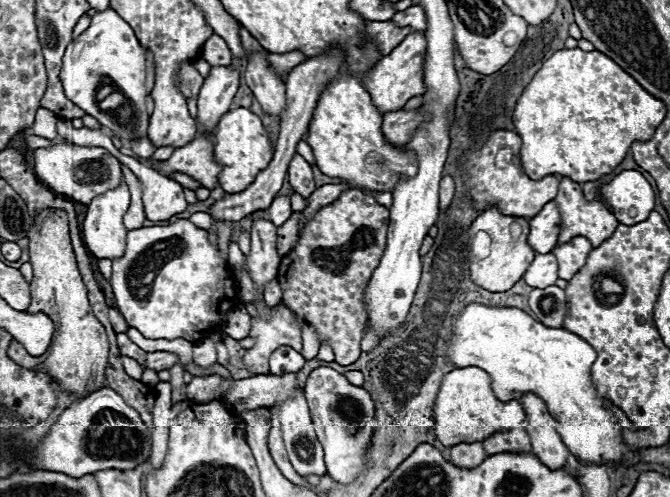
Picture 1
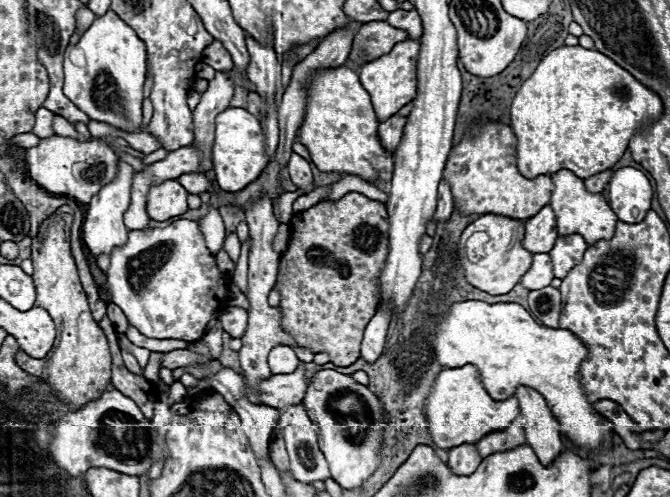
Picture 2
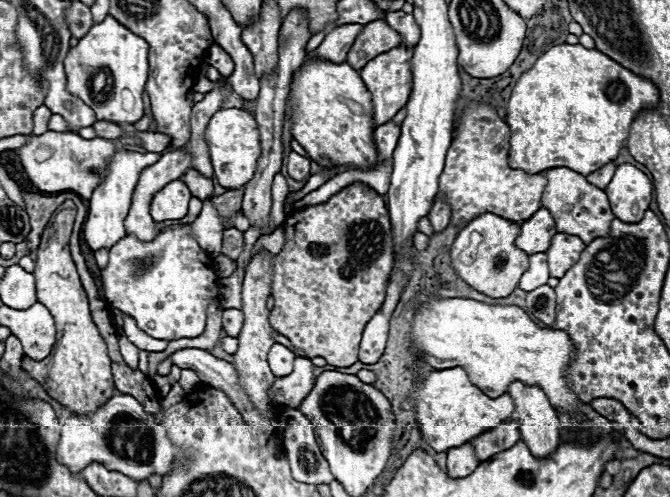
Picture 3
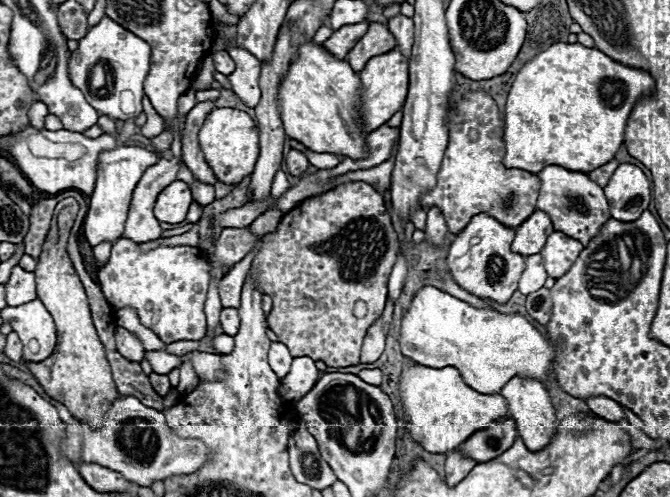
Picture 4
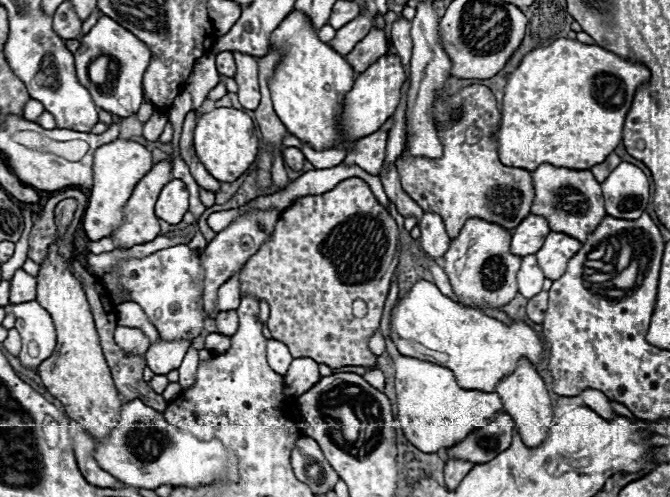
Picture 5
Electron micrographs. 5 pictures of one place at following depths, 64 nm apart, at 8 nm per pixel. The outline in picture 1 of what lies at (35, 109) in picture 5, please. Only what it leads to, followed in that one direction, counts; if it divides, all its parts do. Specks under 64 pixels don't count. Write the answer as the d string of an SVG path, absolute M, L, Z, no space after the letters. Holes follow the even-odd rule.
M40 108L40 110L36 112L36 120L34 120L32 132L34 132L36 136L54 140L54 138L58 136L58 134L56 134L56 122L58 122L58 116L56 116L56 114L52 114L50 110Z

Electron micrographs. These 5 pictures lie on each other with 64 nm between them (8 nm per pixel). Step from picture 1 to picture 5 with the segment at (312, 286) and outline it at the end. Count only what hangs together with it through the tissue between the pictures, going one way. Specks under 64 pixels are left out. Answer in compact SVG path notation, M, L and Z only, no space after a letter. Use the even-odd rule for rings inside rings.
M348 178L344 182L340 182L334 190L324 192L324 194L308 194L302 196L298 200L292 202L290 208L286 208L276 224L276 230L272 234L272 238L244 264L242 272L240 272L240 296L254 296L256 300L264 300L270 306L270 318L268 318L268 328L272 332L272 338L284 342L290 348L290 354L294 358L312 358L318 364L328 364L330 368L342 368L342 366L368 366L374 368L376 366L376 356L370 352L368 348L368 340L372 338L372 334L378 330L380 326L380 318L382 318L382 308L384 308L384 300L388 296L388 288L390 288L390 280L394 276L394 270L398 266L398 228L394 218L388 214L386 208L382 208L378 204L378 200L374 198L370 186L360 180L360 178ZM354 300L364 300L366 302L366 316L364 318L356 318L352 314L352 302Z

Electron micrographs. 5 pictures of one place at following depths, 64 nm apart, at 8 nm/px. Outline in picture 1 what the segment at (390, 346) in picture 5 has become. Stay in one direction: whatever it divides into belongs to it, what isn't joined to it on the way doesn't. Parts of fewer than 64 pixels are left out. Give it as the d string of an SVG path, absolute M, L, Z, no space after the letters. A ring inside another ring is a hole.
M476 366L454 368L440 384L440 392L434 402L434 434L444 446L456 442L482 442L484 438L522 426L526 422L520 402L502 402L490 388L490 378Z

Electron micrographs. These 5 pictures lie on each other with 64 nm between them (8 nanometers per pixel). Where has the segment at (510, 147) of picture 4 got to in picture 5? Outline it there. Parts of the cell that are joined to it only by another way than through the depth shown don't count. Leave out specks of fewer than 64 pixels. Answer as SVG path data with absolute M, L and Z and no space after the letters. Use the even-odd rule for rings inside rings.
M556 38L552 44L542 46L542 48L534 48L532 52L528 52L522 62L518 64L518 68L508 74L506 78L506 86L504 86L504 98L502 98L502 118L500 118L500 126L496 130L496 142L498 142L498 154L502 164L506 166L514 166L514 168L524 168L524 170L536 170L536 166L540 164L552 164L552 166L560 166L560 168L572 168L572 170L590 170L594 164L600 164L606 160L606 156L610 152L614 152L614 148L620 144L622 140L622 126L624 126L624 118L630 110L634 92L640 84L644 84L650 78L650 72L644 64L622 58L610 50L604 50L598 44L582 44L578 40L570 40L570 38Z

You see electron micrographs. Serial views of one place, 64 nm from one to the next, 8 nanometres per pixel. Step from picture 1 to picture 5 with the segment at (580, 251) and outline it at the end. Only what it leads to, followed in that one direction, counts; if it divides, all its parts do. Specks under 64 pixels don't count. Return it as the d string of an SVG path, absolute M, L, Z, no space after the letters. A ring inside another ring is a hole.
M550 232L546 236L544 246L536 252L536 260L544 276L550 280L560 278L560 274L564 274L564 266L568 264L568 258L572 258L572 254L580 250L580 246L582 242L578 242L576 238L564 232Z

